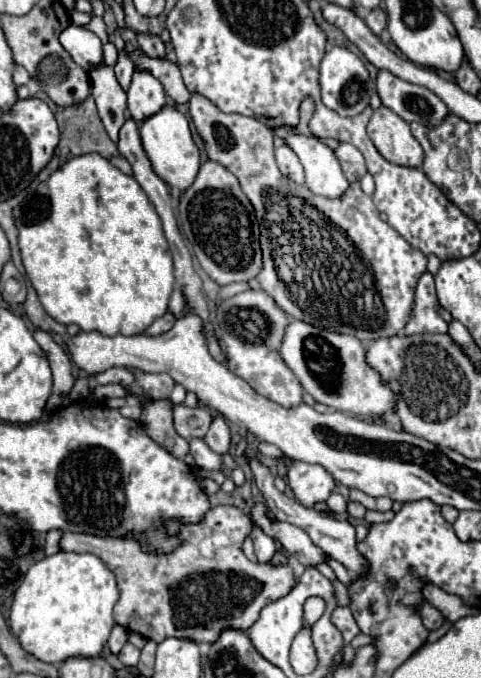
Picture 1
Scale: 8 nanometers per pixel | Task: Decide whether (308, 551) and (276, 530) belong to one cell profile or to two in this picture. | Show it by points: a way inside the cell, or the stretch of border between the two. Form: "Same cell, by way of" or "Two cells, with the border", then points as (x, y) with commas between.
Same cell, by way of (294, 541)

